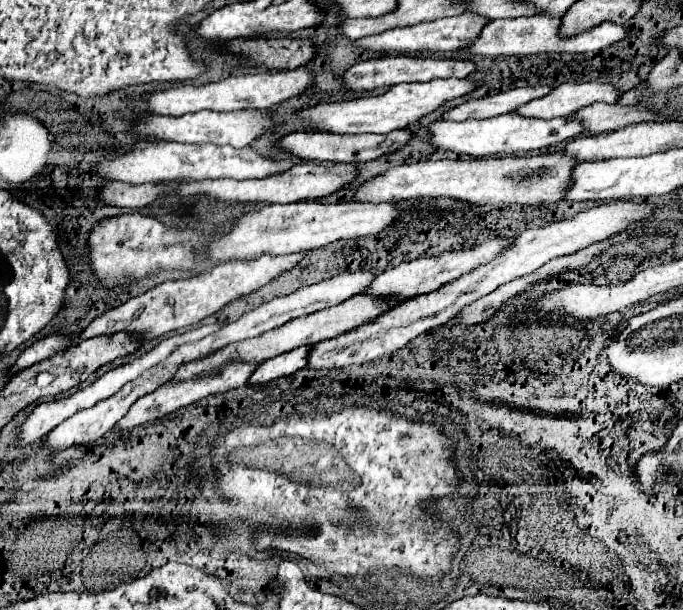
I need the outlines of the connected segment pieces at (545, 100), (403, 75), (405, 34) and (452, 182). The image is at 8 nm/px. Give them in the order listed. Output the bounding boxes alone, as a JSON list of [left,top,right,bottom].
[[516,81,624,119],[342,55,476,91],[356,13,486,53],[356,151,580,205]]

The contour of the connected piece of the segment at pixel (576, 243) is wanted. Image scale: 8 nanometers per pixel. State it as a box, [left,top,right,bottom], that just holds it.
[308,201,656,369]

